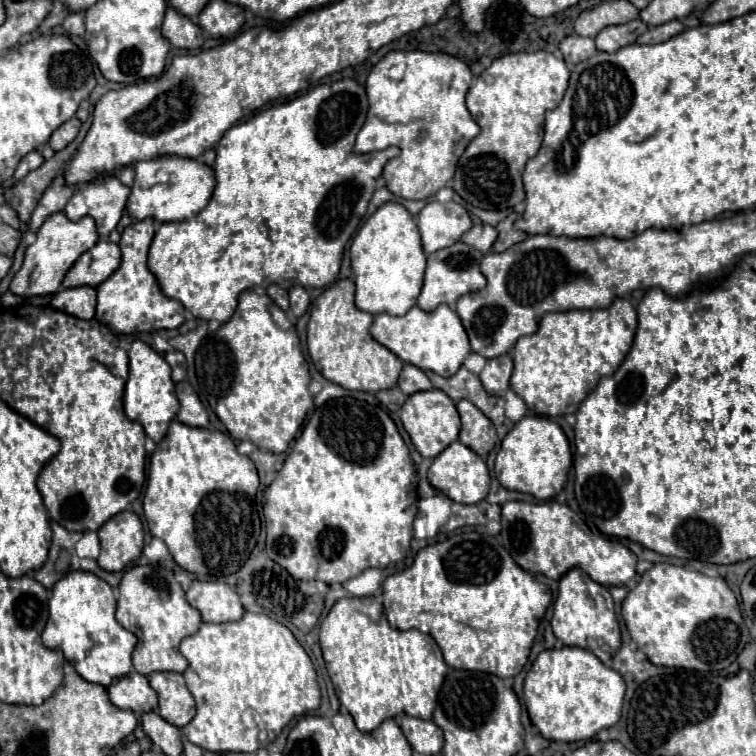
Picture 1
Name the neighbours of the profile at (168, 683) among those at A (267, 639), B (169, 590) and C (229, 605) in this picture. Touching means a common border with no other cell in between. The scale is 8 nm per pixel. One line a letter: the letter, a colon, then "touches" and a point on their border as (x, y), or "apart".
A: touches (192, 697)
B: touches (165, 671)
C: apart

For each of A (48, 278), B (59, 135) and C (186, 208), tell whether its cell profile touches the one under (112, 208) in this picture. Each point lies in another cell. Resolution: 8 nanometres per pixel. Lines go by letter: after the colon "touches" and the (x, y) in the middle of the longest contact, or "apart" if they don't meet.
A: touches (80, 219)
B: apart
C: touches (126, 200)

